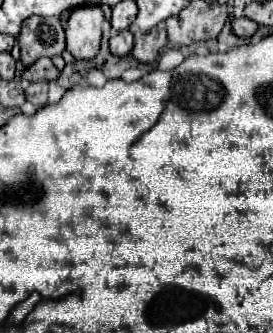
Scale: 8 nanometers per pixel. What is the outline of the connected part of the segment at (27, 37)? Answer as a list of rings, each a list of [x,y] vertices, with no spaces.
[[[31,16],[23,22],[17,38],[23,66],[33,64],[41,56],[61,54],[65,48],[65,32],[57,16]]]

